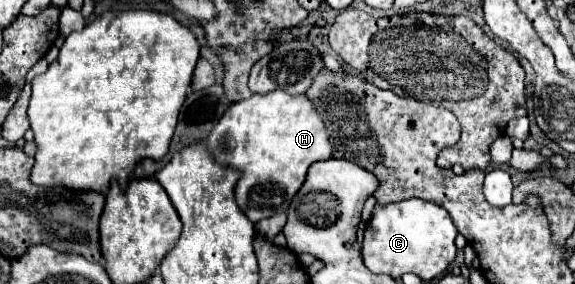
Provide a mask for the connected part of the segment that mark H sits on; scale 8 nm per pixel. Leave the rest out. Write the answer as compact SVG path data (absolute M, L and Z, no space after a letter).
M281 89L263 95L255 93L245 101L229 105L209 133L207 145L211 145L211 153L221 165L243 171L235 187L235 199L253 223L287 211L305 181L307 169L315 161L325 161L333 155L327 127L315 105L311 105L311 99L289 95Z

